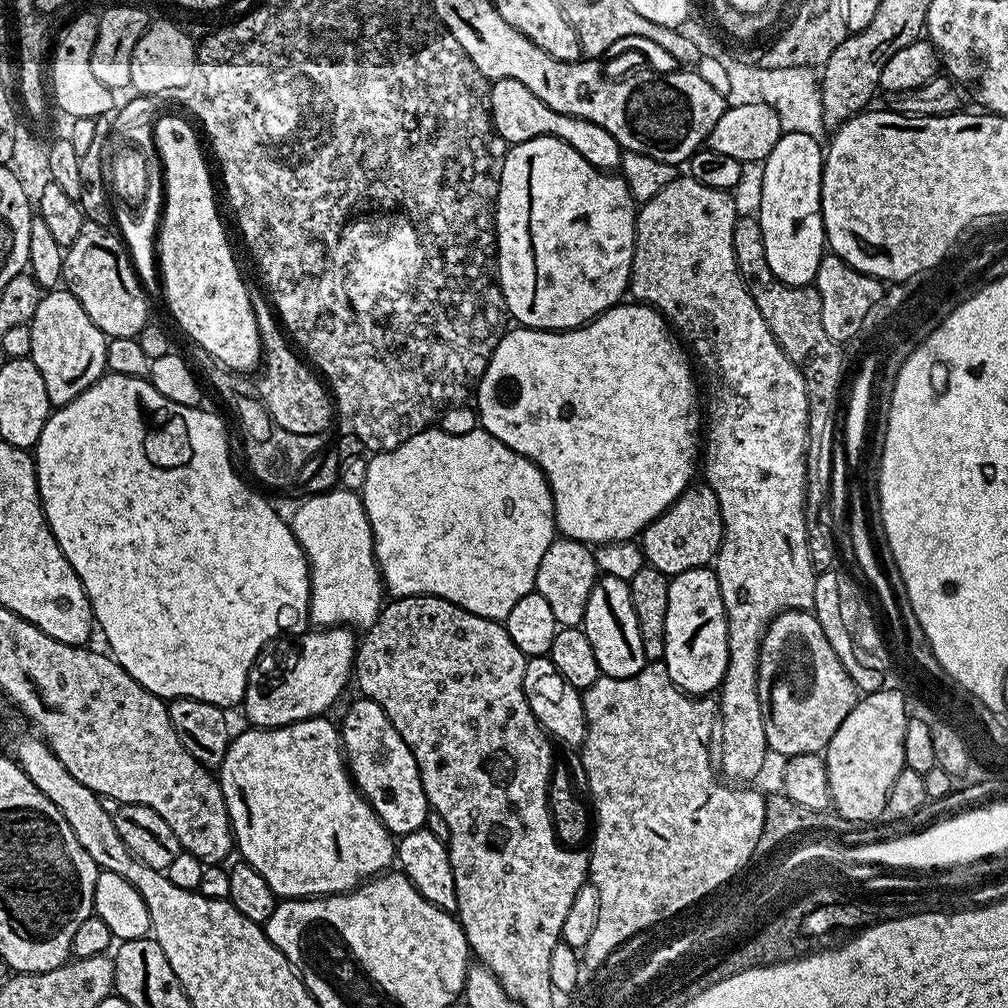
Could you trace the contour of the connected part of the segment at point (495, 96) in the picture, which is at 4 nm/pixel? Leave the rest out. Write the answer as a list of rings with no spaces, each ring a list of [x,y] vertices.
[[[514,78],[497,80],[492,84],[490,94],[490,106],[492,107],[492,125],[496,133],[504,139],[505,145],[521,144],[530,138],[539,136],[557,136],[559,140],[565,140],[586,162],[590,162],[592,168],[601,170],[616,170],[622,157],[620,143],[614,138],[614,134],[606,134],[602,126],[594,122],[586,122],[577,116],[567,116],[558,110],[550,110],[542,98],[530,94],[522,82],[514,82]]]

